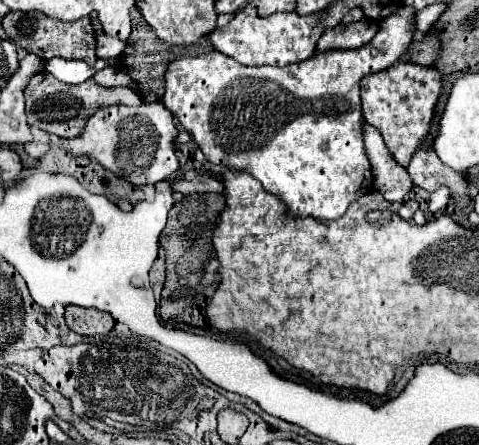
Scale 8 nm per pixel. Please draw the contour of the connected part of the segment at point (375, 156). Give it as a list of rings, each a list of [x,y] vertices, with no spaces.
[[[363,124],[363,142],[367,158],[373,166],[375,190],[379,190],[389,202],[403,202],[407,192],[413,188],[407,170],[399,166],[383,144],[383,136],[371,124]]]

